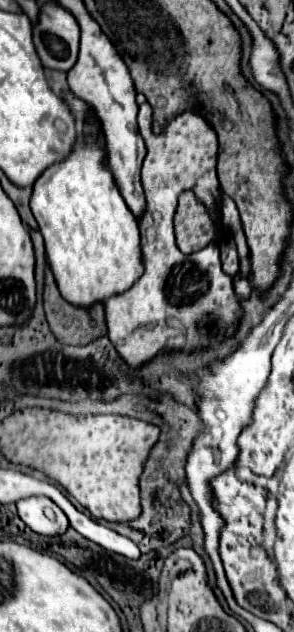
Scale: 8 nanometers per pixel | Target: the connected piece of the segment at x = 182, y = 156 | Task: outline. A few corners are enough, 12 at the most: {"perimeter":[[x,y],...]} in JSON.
{"perimeter":[[142,104],[144,274],[104,304],[128,364],[218,344],[240,312],[218,244],[182,254],[186,190],[220,220],[216,132]]}

